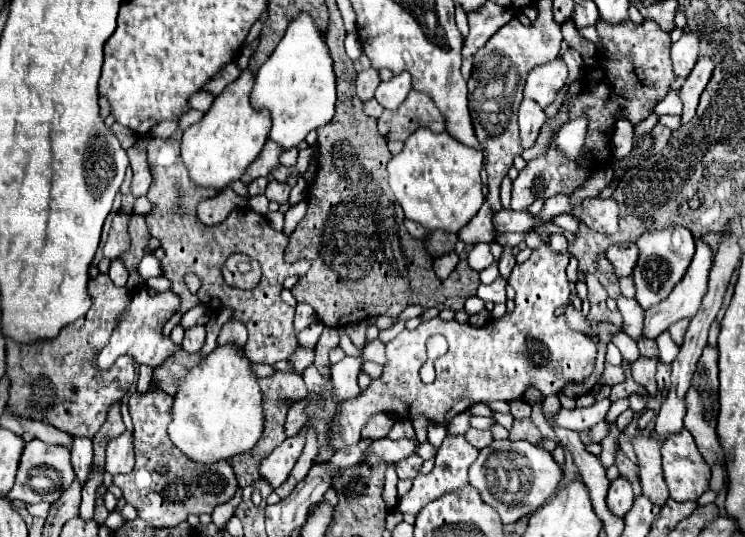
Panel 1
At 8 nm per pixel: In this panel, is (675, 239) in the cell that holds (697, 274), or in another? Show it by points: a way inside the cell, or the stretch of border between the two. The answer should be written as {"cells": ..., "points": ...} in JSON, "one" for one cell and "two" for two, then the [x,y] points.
{"cells":"two","points":[[644,311],[650,310],[653,306],[658,306],[663,300],[666,300],[673,291],[673,288],[683,279],[696,252],[694,238]]}

